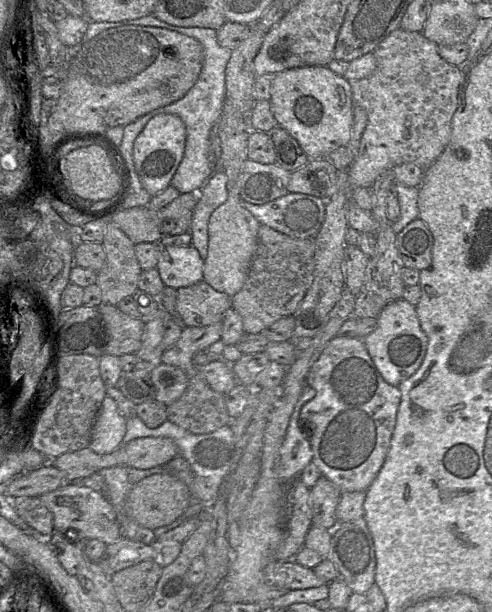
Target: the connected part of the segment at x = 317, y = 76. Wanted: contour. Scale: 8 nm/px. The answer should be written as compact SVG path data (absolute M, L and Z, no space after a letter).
M328 66L298 67L276 73L270 103L278 125L299 142L311 159L324 158L334 149L348 145L354 120L351 83Z

